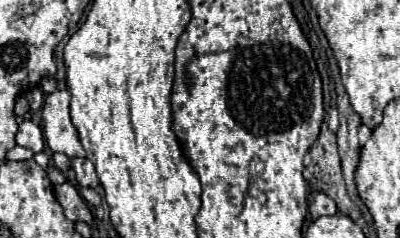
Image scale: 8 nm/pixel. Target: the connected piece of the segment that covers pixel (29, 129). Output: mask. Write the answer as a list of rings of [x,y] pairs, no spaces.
[[[23,120],[19,124],[19,132],[17,132],[17,144],[23,148],[29,148],[33,152],[41,152],[45,142],[43,142],[43,132],[41,126],[37,126],[31,120]]]

